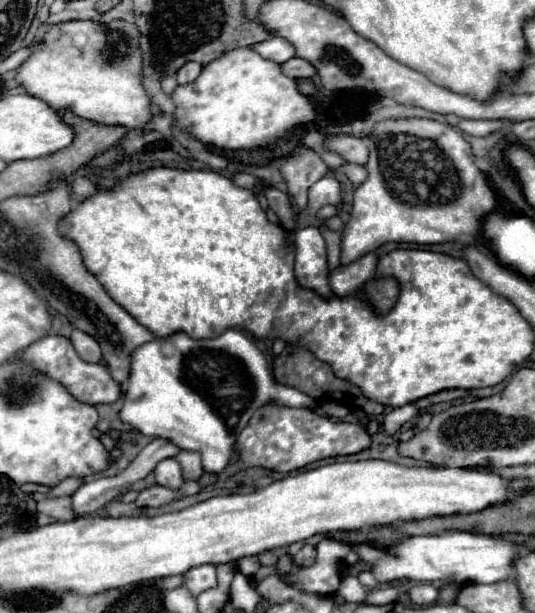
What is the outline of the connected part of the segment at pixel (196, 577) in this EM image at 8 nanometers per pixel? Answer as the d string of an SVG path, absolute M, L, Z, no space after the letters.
M200 565L184 573L186 581L184 587L192 591L192 595L200 595L204 589L210 589L216 585L216 567L214 565Z

